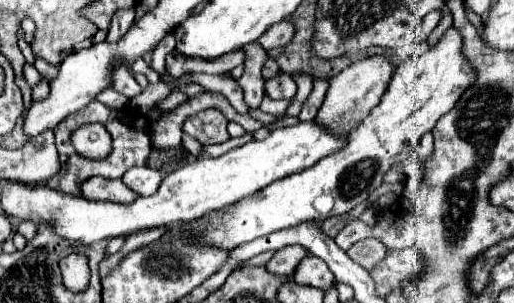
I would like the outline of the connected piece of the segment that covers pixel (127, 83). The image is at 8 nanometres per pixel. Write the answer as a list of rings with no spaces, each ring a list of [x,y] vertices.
[[[118,65],[118,67],[114,69],[114,83],[112,83],[112,87],[114,87],[118,93],[126,95],[128,99],[132,99],[132,97],[136,97],[136,95],[142,93],[142,87],[136,83],[134,75],[132,75],[130,69],[126,69],[124,65]]]

